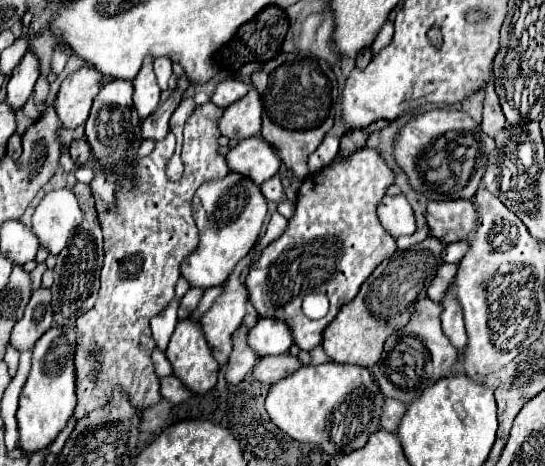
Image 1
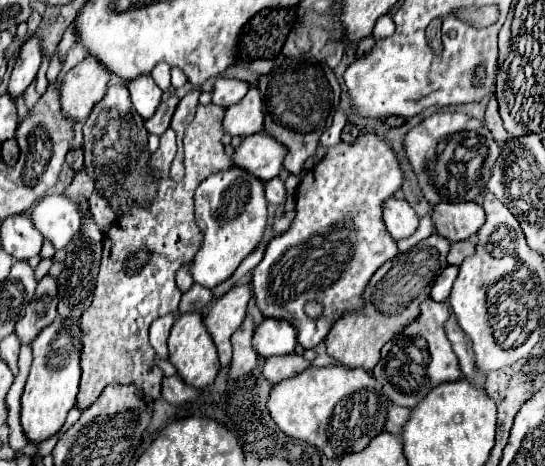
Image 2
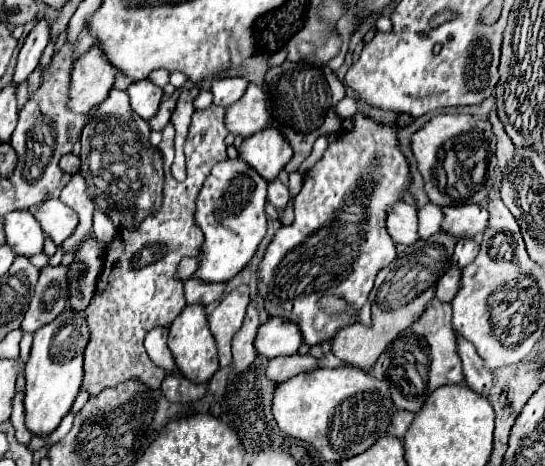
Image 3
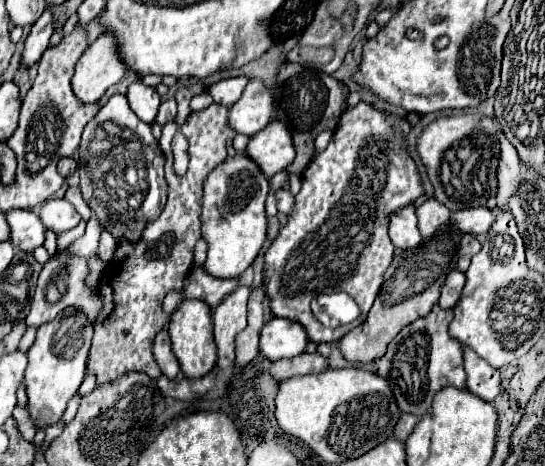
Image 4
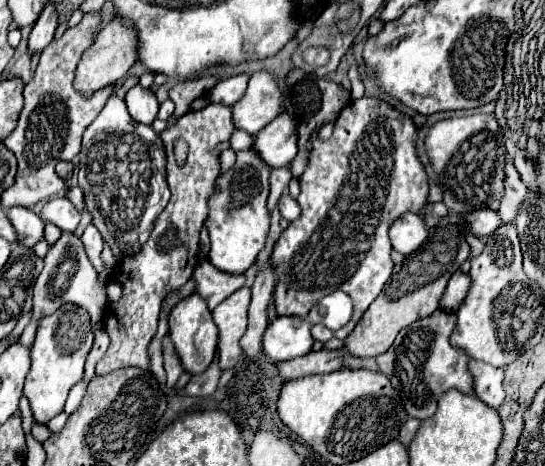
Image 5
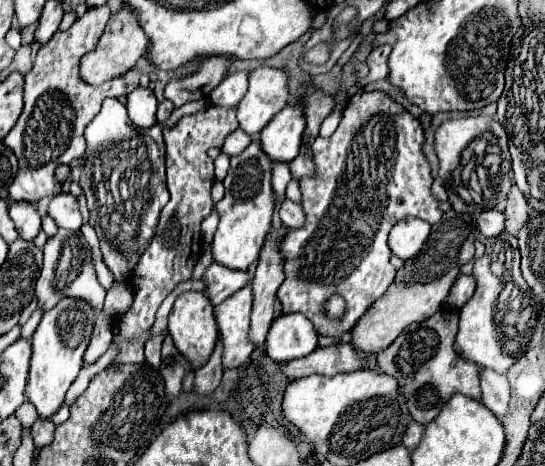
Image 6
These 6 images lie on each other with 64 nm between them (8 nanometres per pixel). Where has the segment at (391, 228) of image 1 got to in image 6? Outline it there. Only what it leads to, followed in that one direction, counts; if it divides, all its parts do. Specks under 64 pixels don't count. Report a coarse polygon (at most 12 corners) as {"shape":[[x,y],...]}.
{"shape":[[404,218],[390,232],[390,250],[400,260],[416,258],[430,224]]}

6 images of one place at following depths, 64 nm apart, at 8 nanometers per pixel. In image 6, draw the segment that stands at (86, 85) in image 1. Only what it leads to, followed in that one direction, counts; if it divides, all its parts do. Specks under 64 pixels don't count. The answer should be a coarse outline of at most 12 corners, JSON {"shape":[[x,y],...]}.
{"shape":[[124,6],[80,62],[88,84],[136,66],[150,40]]}

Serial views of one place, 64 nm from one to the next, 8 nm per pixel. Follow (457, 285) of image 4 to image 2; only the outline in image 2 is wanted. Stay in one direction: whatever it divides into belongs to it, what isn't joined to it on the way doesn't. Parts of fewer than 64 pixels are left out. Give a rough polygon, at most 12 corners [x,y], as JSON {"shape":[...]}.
{"shape":[[448,266],[436,280],[430,298],[446,302],[454,280],[456,266]]}

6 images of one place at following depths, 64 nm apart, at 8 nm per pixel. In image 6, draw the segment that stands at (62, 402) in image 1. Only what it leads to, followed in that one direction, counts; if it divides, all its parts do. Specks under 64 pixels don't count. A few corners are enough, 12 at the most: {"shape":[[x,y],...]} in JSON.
{"shape":[[86,300],[44,312],[26,398],[50,418],[94,332]]}

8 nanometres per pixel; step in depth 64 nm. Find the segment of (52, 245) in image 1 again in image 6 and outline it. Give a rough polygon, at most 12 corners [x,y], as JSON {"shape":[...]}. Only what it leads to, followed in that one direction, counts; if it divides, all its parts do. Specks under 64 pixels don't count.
{"shape":[[70,192],[50,200],[48,214],[60,228],[78,230],[82,214]]}

